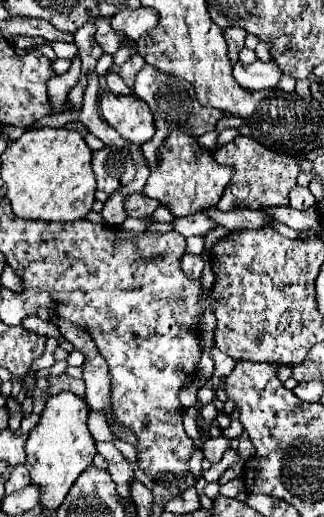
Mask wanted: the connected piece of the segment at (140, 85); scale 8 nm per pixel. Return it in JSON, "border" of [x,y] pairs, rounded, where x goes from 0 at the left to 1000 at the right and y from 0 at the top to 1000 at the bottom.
{"border":[[[444,126],[420,153],[414,153],[414,184],[426,191],[438,191],[457,207],[463,207],[463,219],[475,222],[475,246],[481,246],[481,257],[463,273],[451,273],[438,280],[438,292],[463,315],[463,323],[475,323],[488,315],[488,304],[481,304],[481,292],[488,284],[500,280],[500,273],[519,265],[525,253],[537,250],[562,250],[599,265],[611,261],[630,261],[636,253],[654,253],[660,242],[673,238],[673,230],[685,226],[679,215],[667,211],[636,211],[636,207],[617,207],[617,199],[605,195],[605,184],[599,184],[599,168],[574,157],[549,157],[543,149],[531,145],[512,145],[512,141],[494,141],[488,133],[463,130],[463,126]]]}

